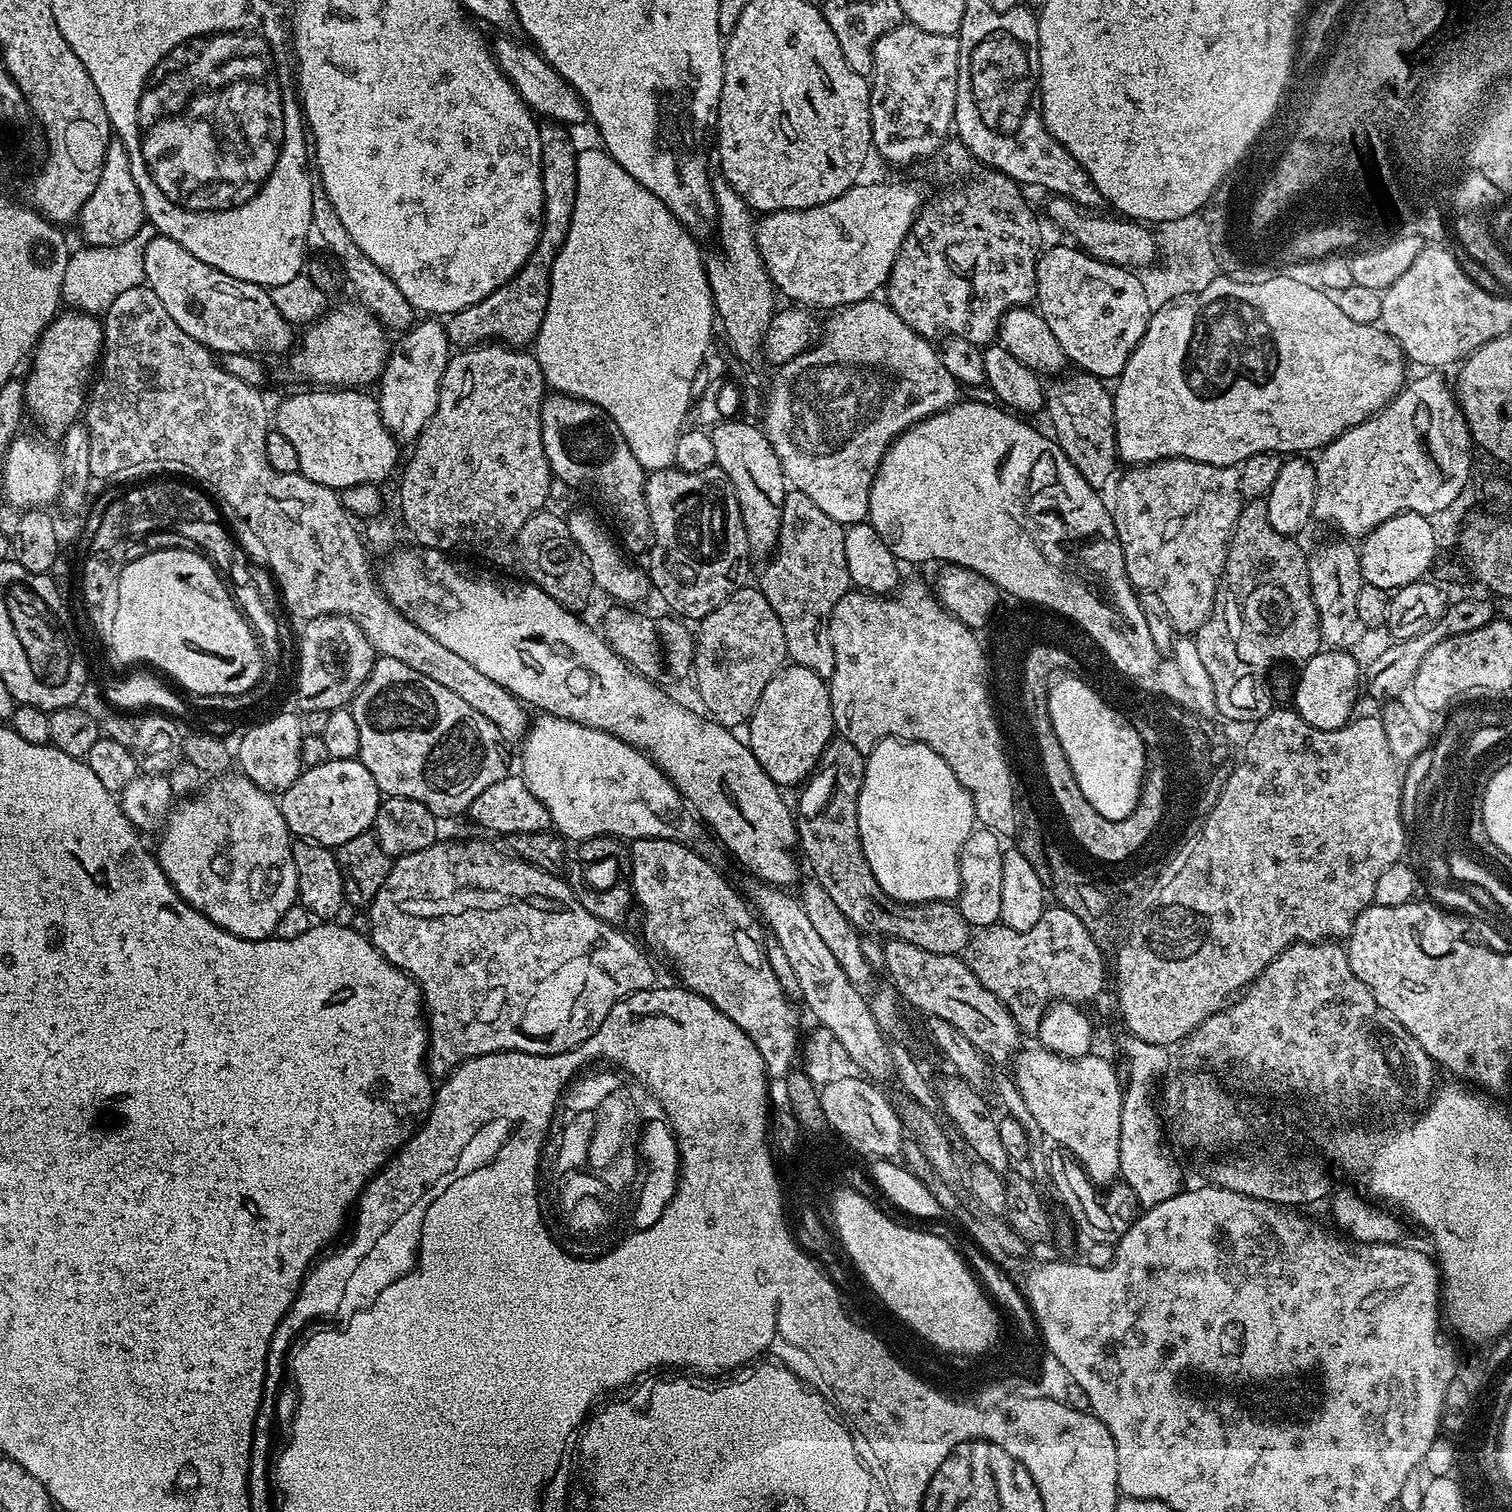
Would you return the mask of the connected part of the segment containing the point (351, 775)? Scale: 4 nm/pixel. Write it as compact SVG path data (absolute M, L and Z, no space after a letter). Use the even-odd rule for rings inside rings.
M357 758L328 760L322 766L304 768L294 786L279 793L278 803L293 837L335 850L342 846L342 842L358 838L358 834L375 825L381 799L382 793L374 782L374 774L370 774Z

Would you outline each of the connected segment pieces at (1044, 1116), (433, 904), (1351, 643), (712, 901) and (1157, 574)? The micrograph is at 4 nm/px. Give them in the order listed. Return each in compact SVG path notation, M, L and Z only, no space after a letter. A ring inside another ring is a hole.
M1041 1046L1021 1049L1012 1062L1012 1080L1024 1098L1026 1106L1041 1128L1043 1137L1056 1142L1083 1168L1085 1175L1097 1186L1111 1185L1118 1177L1121 1166L1120 1138L1122 1114L1122 1080L1113 1066L1102 1056L1089 1054L1081 1058L1058 1055Z
M468 840L465 844L437 842L426 850L401 856L393 863L382 890L378 890L370 905L372 913L369 914L368 920L372 923L370 939L373 946L392 965L407 972L420 986L428 1026L426 1067L429 1077L432 1078L443 1077L465 1060L495 1052L529 1052L539 1056L553 1056L568 1052L582 1042L586 1042L586 1038L590 1038L590 1034L594 1034L594 1030L602 1026L606 1014L610 1014L610 1010L614 1010L614 1006L620 1000L625 1000L635 992L652 988L657 983L656 972L648 961L649 953L639 943L636 945L630 937L623 936L617 925L607 924L606 921L598 919L594 914L590 914L589 910L584 909L577 893L566 879L538 870L524 860L518 860L511 854L501 852L491 848L484 840Z
M1335 538L1320 544L1316 553L1308 556L1310 590L1320 619L1320 638L1329 649L1355 649L1365 630L1362 618L1358 618L1358 590L1364 585L1360 569L1357 545L1348 538Z
M676 840L631 841L630 869L632 868L632 882L630 881L630 889L634 897L635 907L638 910L640 907L640 912L644 915L645 941L643 940L643 943L647 945L649 949L661 948L661 950L672 959L672 964L676 967L677 974L680 975L679 983L687 988L689 992L696 992L702 998L706 998L715 1008L722 1010L722 1014L726 1014L726 1018L730 1018L747 1034L750 1038L750 1042L754 1042L754 1046L758 1046L758 1054L762 1054L764 1069L768 1071L769 1077L776 1078L776 1076L779 1076L779 1078L784 1078L797 1063L798 1049L802 1044L802 1032L800 1034L800 1028L796 1025L796 1012L792 1009L795 1008L793 1001L788 1000L786 994L782 992L782 987L779 986L778 979L774 976L773 970L767 964L767 956L764 953L765 933L762 931L753 909L749 907L745 897L741 895L741 893L740 897L739 894L724 881L723 874L720 873L710 861L703 860L699 855L703 856L696 848L688 848L685 844L680 844Z
M1155 460L1153 464L1132 466L1127 469L1128 473L1120 480L1116 488L1116 505L1111 505L1112 521L1118 534L1118 542L1122 546L1122 554L1126 562L1126 574L1130 578L1133 588L1140 592L1153 592L1162 598L1166 606L1166 614L1170 614L1170 622L1177 633L1188 632L1194 634L1210 618L1212 608L1216 605L1216 594L1224 574L1224 563L1228 553L1228 544L1232 541L1232 531L1238 522L1238 514L1242 507L1240 494L1240 470L1236 466L1214 466L1197 460Z

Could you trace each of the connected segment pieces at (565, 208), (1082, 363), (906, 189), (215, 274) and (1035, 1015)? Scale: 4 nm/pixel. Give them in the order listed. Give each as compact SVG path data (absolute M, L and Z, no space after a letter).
M555 122L540 124L540 169L544 209L538 242L530 258L526 258L526 262L520 267L518 274L510 278L510 282L494 290L494 294L482 298L482 302L447 317L448 340L457 349L463 350L489 342L528 346L535 341L542 326L542 318L546 318L554 258L558 258L566 242L566 234L570 234L570 222L574 218L574 202L578 190L578 145L572 141L568 132L571 131L567 127Z
M1060 244L1041 251L1036 262L1035 303L1065 357L1071 363L1073 360L1077 369L1108 382L1119 377L1142 334L1146 334L1150 307L1145 281L1140 281L1135 271L1096 260L1079 247L1071 247Z
M857 182L838 198L825 204L769 212L755 225L756 245L772 279L772 287L781 297L789 296L796 306L839 310L877 295L888 283L898 250L908 237L912 223L920 214L920 188L916 184L864 184Z
M153 235L144 252L144 272L147 287L154 290L170 318L210 352L253 355L262 348L282 352L293 347L293 327L281 316L267 289L215 270L175 240Z
M1048 906L1038 922L1025 932L997 922L991 928L973 931L964 947L964 965L1006 1006L1025 1037L1037 1035L1049 1005L1064 1001L1084 1006L1087 1000L1095 996L1097 999L1103 993L1100 957L1088 938L1088 929L1082 929L1076 917L1069 910Z

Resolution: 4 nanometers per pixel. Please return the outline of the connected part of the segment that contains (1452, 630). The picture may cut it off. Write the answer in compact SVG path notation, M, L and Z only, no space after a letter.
M1460 600L1449 603L1448 608L1442 614L1442 618L1438 618L1438 622L1434 622L1434 626L1427 628L1422 634L1418 634L1414 638L1406 638L1405 640L1396 640L1385 653L1377 656L1371 661L1369 668L1366 668L1372 677L1367 677L1366 688L1373 692L1376 696L1384 696L1383 698L1400 698L1404 692L1409 691L1412 679L1414 678L1418 666L1422 666L1422 658L1426 658L1426 654L1430 654L1430 650L1434 650L1434 646L1438 646L1438 642L1442 642L1451 636L1458 634L1470 634L1470 630L1478 630L1482 626L1486 626L1494 618L1492 612L1492 604L1488 600Z

